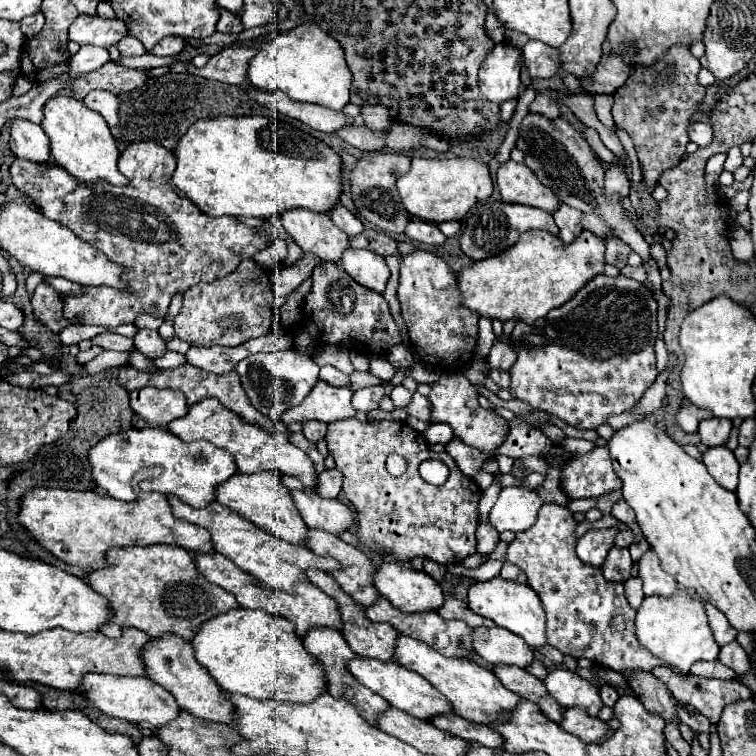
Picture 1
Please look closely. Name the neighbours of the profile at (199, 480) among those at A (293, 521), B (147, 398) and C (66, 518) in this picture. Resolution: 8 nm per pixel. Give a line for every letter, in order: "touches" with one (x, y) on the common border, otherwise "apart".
A: touches (222, 483)
B: touches (157, 426)
C: touches (136, 495)

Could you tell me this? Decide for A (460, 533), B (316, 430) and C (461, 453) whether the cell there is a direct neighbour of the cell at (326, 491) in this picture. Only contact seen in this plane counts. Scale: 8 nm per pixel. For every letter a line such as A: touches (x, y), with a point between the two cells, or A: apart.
A: touches (342, 476)
B: apart
C: apart

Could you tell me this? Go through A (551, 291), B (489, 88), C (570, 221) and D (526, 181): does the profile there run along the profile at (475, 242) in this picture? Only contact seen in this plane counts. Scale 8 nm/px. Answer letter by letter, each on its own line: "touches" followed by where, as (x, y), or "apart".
A: touches (515, 243)
B: apart
C: touches (555, 224)
D: touches (528, 205)

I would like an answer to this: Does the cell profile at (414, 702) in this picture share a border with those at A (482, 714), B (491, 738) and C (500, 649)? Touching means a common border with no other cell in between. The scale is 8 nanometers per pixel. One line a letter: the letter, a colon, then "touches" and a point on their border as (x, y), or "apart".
A: touches (426, 682)
B: touches (442, 715)
C: apart

